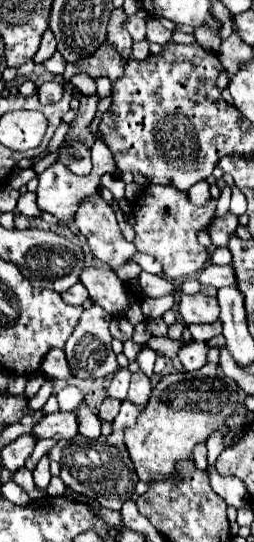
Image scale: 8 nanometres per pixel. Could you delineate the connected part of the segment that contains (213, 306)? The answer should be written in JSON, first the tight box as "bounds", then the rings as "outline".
{"bounds":[178,293,220,325],"outline":[[[196,293],[196,295],[182,295],[180,297],[178,313],[186,325],[190,325],[190,323],[212,323],[219,318],[220,307],[216,297]]]}

